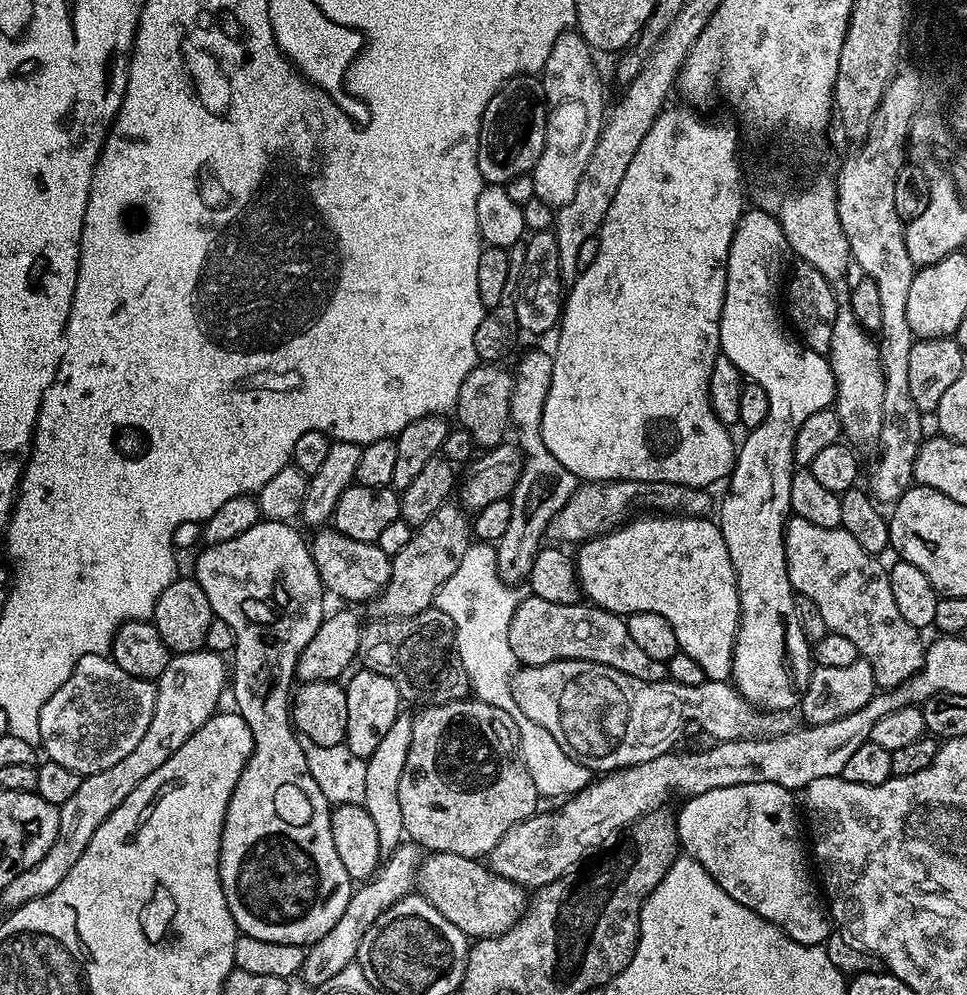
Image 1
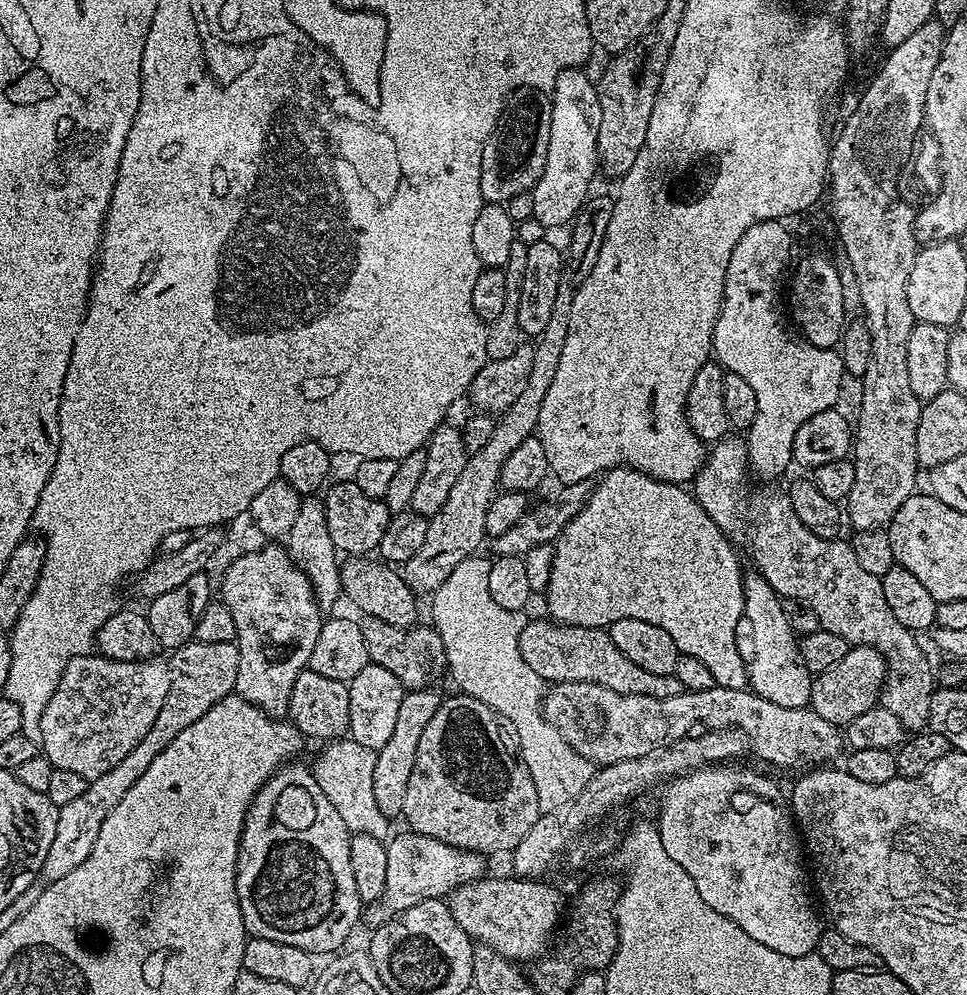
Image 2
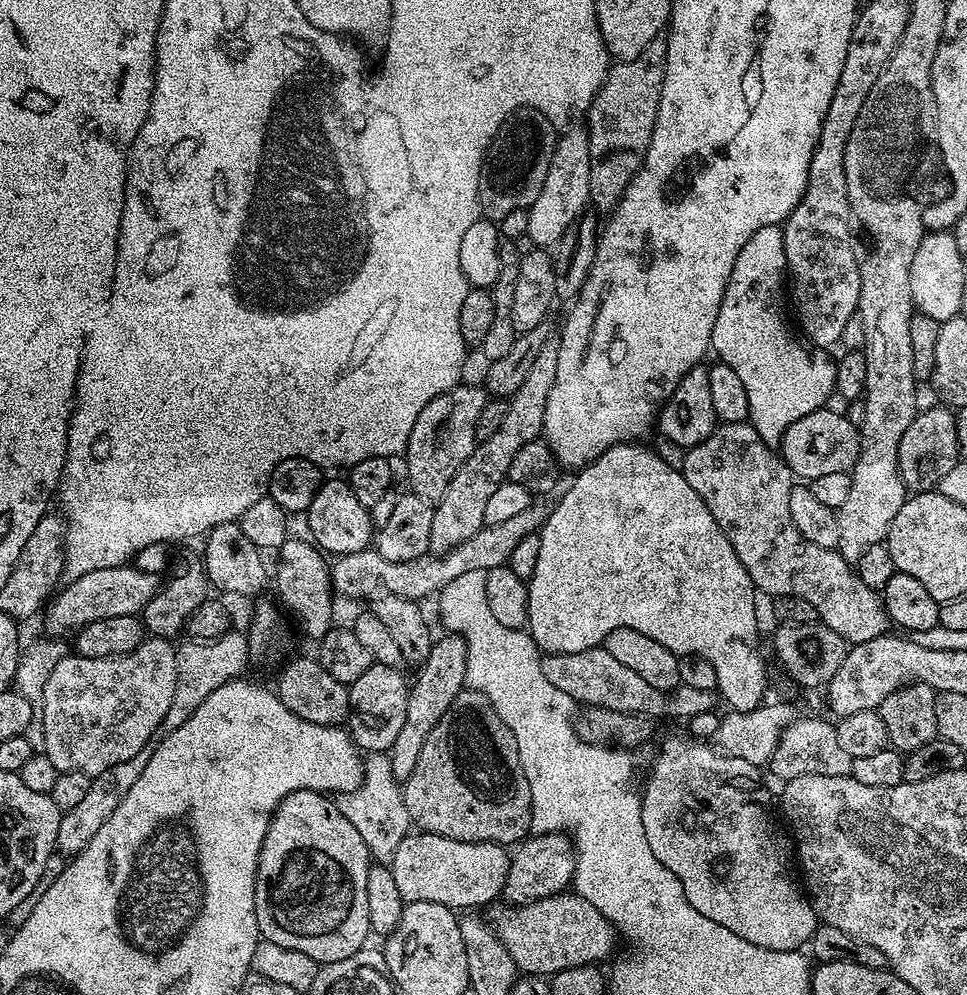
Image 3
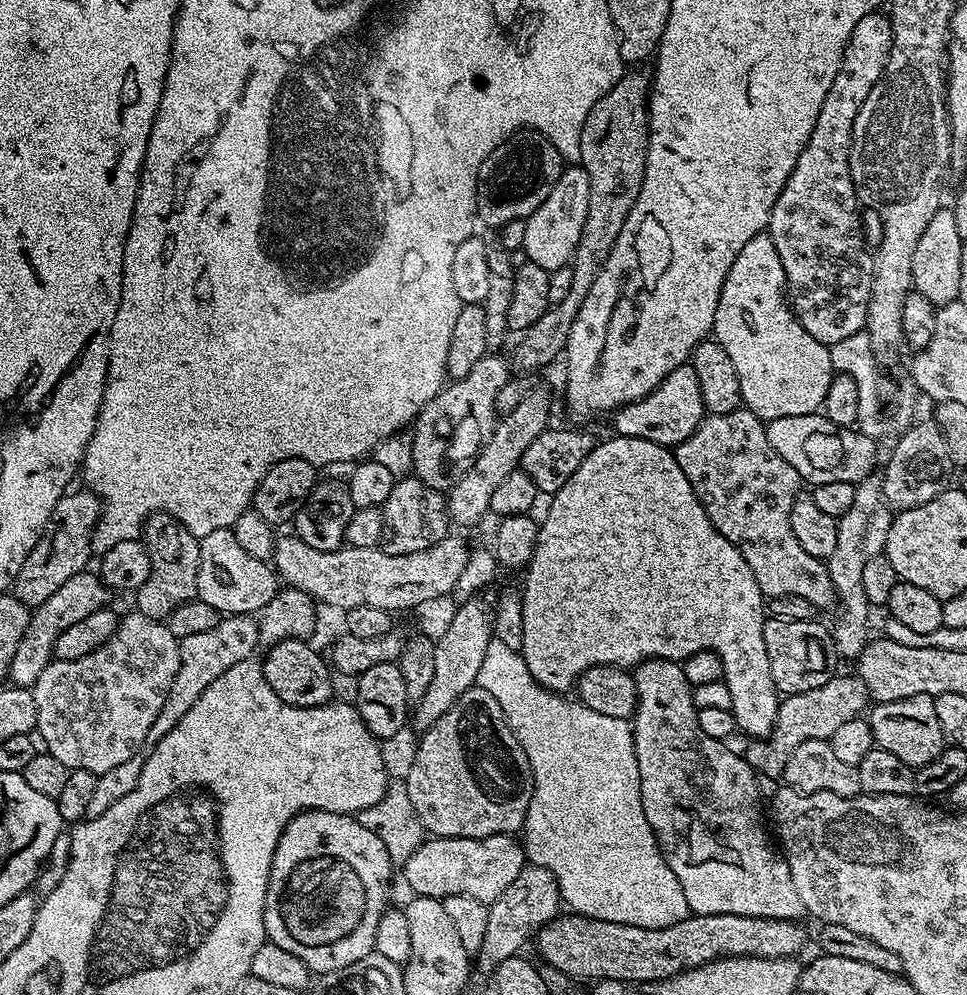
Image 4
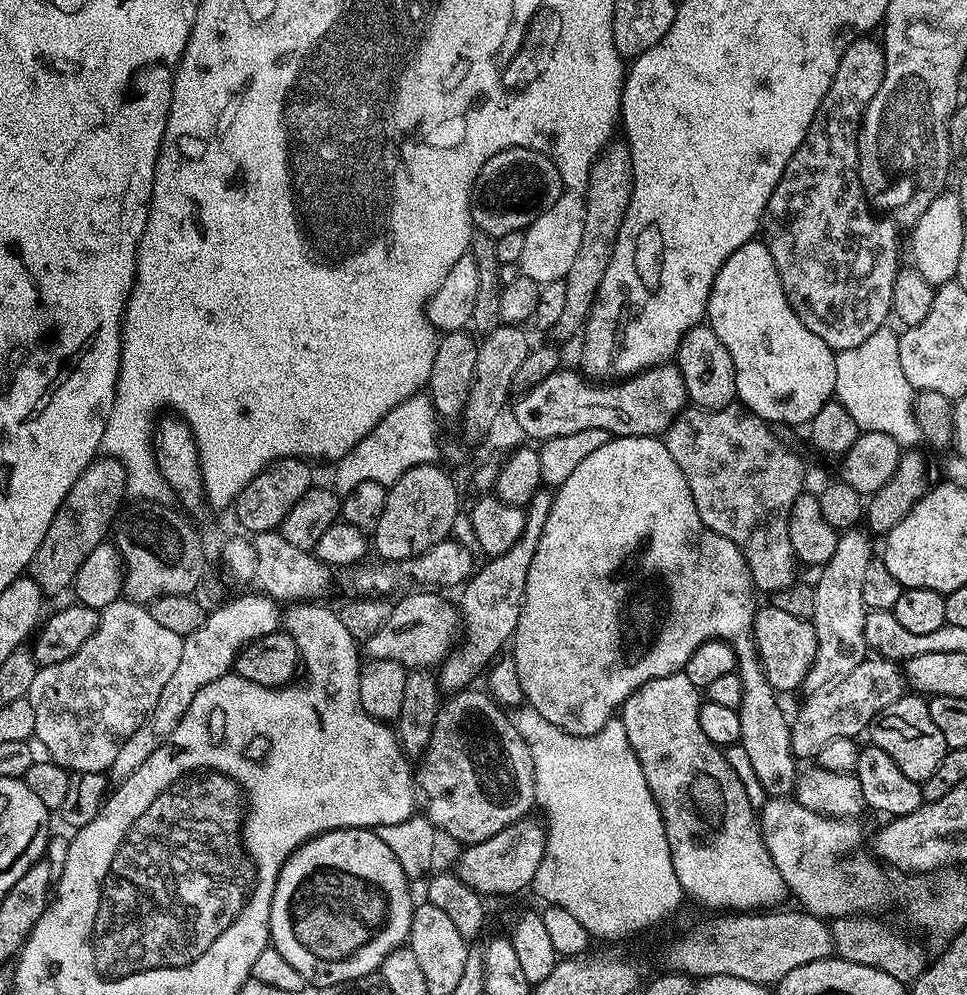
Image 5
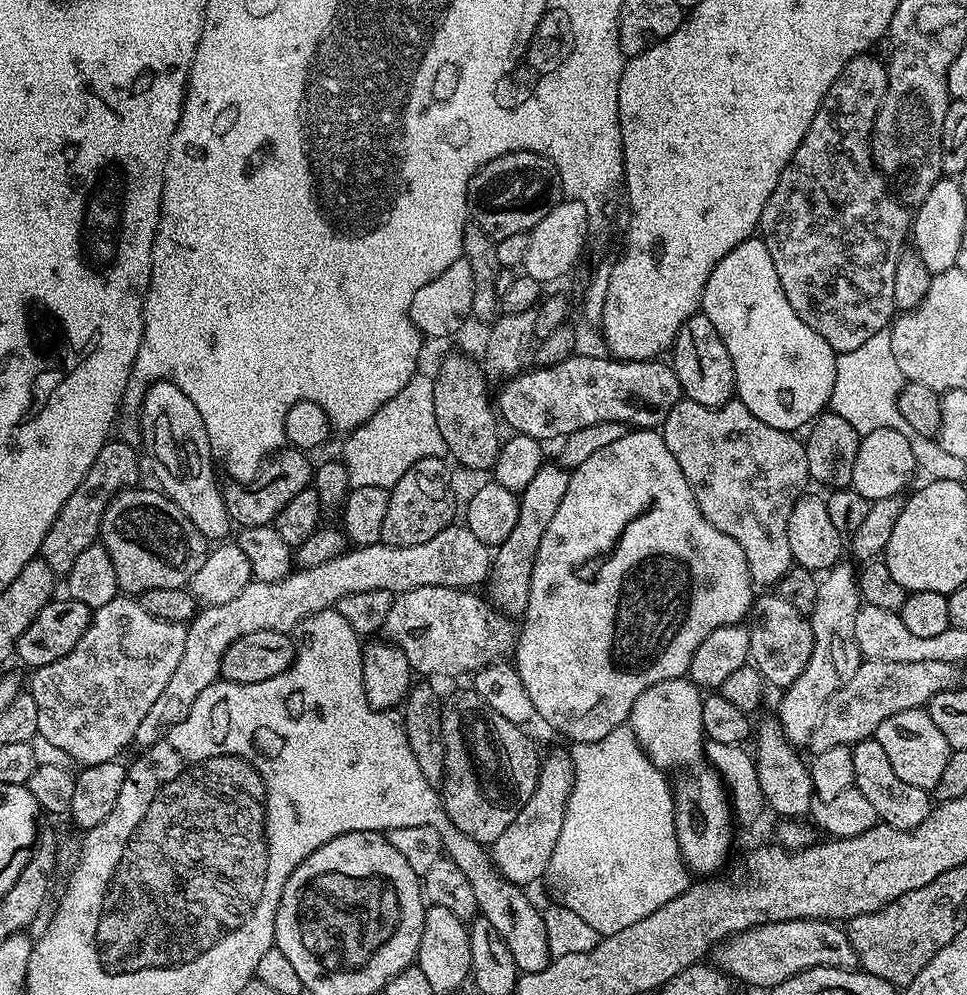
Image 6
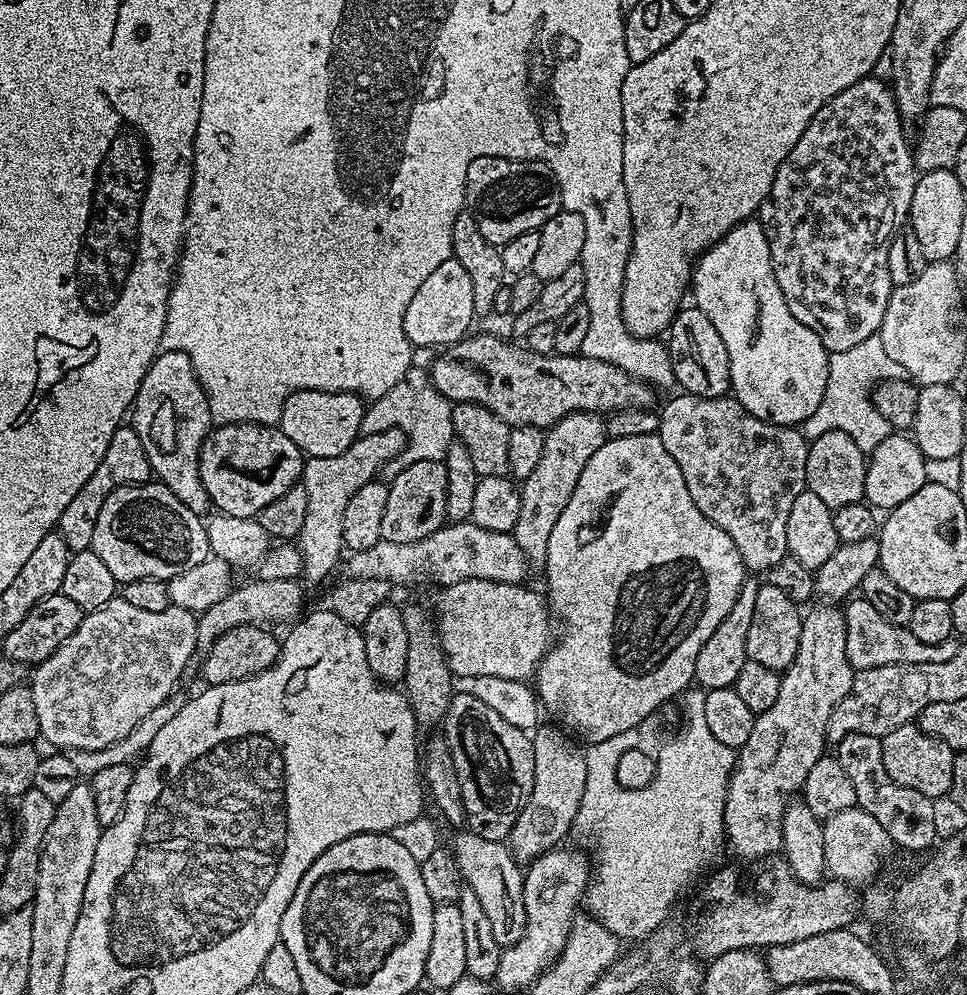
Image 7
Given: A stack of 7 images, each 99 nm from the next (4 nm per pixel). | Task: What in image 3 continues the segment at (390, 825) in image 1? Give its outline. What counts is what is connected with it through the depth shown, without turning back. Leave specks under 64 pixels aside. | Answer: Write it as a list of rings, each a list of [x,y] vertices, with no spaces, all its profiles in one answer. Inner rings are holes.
[[[444,634],[437,639],[430,650],[430,658],[419,665],[416,681],[411,681],[406,702],[406,719],[402,722],[402,730],[398,738],[394,738],[394,746],[390,750],[393,776],[399,781],[407,780],[418,762],[418,754],[422,754],[422,742],[426,742],[426,734],[438,726],[438,718],[450,710],[450,702],[465,691],[466,685],[466,642],[459,634]]]

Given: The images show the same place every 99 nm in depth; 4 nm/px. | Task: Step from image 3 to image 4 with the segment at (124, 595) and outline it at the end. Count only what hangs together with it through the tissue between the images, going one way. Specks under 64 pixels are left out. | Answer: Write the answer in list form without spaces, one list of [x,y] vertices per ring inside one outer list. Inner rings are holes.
[[[85,570],[74,574],[59,590],[54,590],[46,602],[31,609],[32,617],[18,641],[18,650],[14,650],[14,662],[10,662],[8,680],[17,688],[31,688],[38,682],[38,674],[46,670],[46,666],[53,659],[54,649],[58,642],[58,634],[81,618],[94,614],[94,610],[105,607],[109,603],[110,589],[100,579],[95,571]]]

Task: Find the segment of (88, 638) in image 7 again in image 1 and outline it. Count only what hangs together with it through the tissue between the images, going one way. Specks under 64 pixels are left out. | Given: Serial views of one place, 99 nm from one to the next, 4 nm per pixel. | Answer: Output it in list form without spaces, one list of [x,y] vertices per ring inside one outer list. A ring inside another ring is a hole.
[[[107,655],[83,656],[78,658],[70,678],[66,678],[66,682],[62,682],[62,686],[50,694],[47,702],[40,705],[39,747],[47,759],[58,762],[58,766],[66,766],[66,770],[74,770],[81,778],[98,774],[98,770],[106,770],[122,762],[122,758],[126,758],[126,754],[130,754],[130,750],[142,742],[142,734],[146,734],[150,718],[154,718],[155,705],[156,686],[153,681],[126,674],[126,670],[122,670],[122,666],[118,666]]]

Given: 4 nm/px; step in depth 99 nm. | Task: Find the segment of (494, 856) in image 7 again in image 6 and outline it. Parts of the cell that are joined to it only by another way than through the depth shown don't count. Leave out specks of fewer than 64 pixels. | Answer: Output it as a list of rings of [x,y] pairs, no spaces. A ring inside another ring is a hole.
[[[446,810],[436,812],[436,820],[404,820],[404,827],[430,826],[436,828],[441,836],[443,851],[447,859],[452,860],[462,869],[462,874],[470,878],[470,887],[474,890],[474,898],[479,915],[484,916],[494,925],[494,930],[502,934],[502,942],[506,942],[510,954],[514,954],[514,962],[521,973],[540,972],[550,962],[546,926],[542,919],[541,909],[535,908],[528,901],[523,887],[510,882],[500,875],[500,869],[492,863],[489,849],[479,844],[470,834],[462,834],[454,822],[446,814]]]

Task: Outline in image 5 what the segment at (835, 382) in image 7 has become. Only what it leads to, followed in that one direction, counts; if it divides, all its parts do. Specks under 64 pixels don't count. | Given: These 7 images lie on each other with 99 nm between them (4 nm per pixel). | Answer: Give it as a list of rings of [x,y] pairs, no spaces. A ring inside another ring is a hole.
[[[885,326],[874,330],[866,342],[850,350],[836,352],[834,396],[842,406],[846,406],[850,418],[854,418],[861,432],[893,434],[893,426],[888,425],[892,420],[892,408],[897,408],[906,422],[914,421],[914,389],[906,374],[902,374],[902,362],[898,358],[899,335],[895,331],[892,333],[890,328]]]

